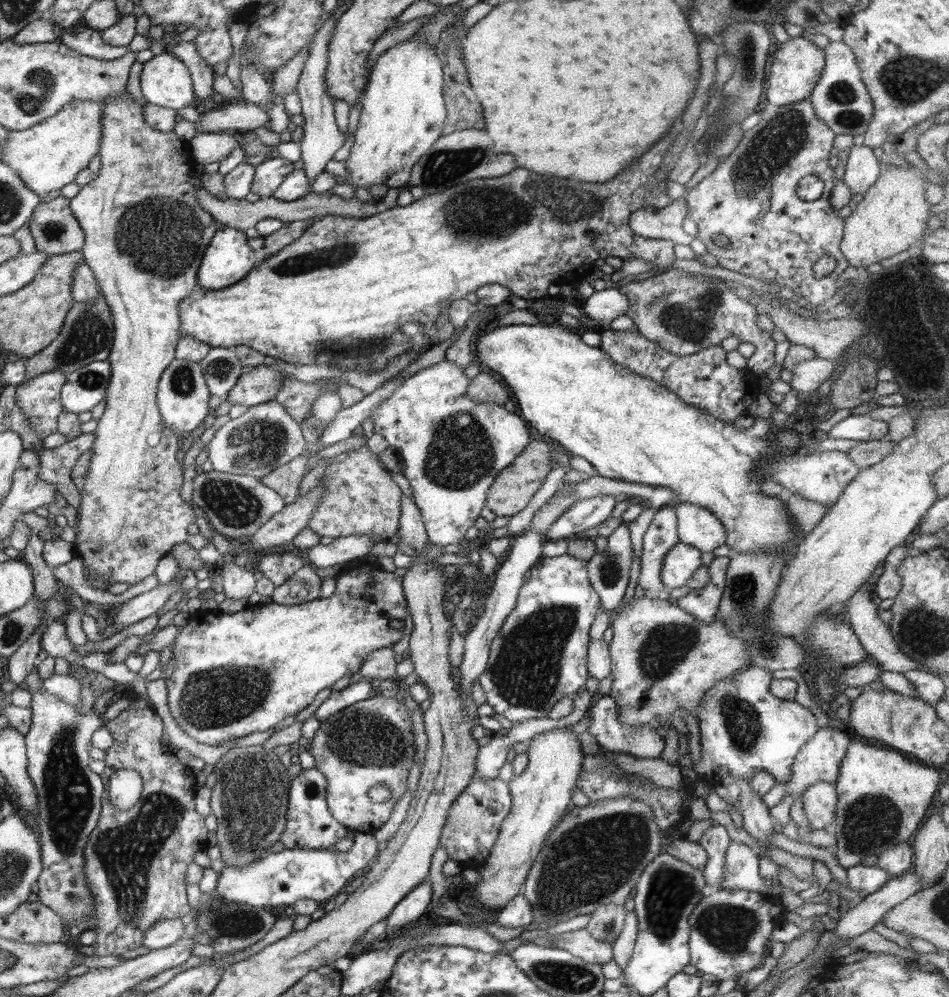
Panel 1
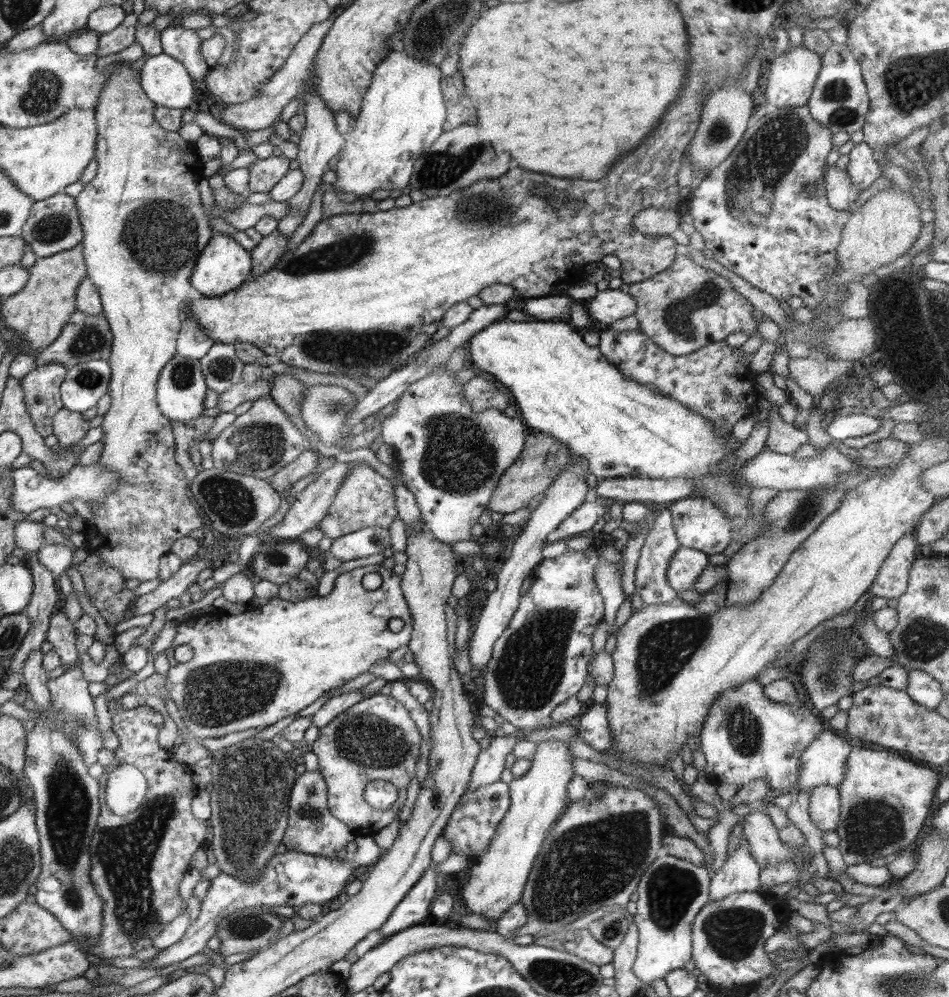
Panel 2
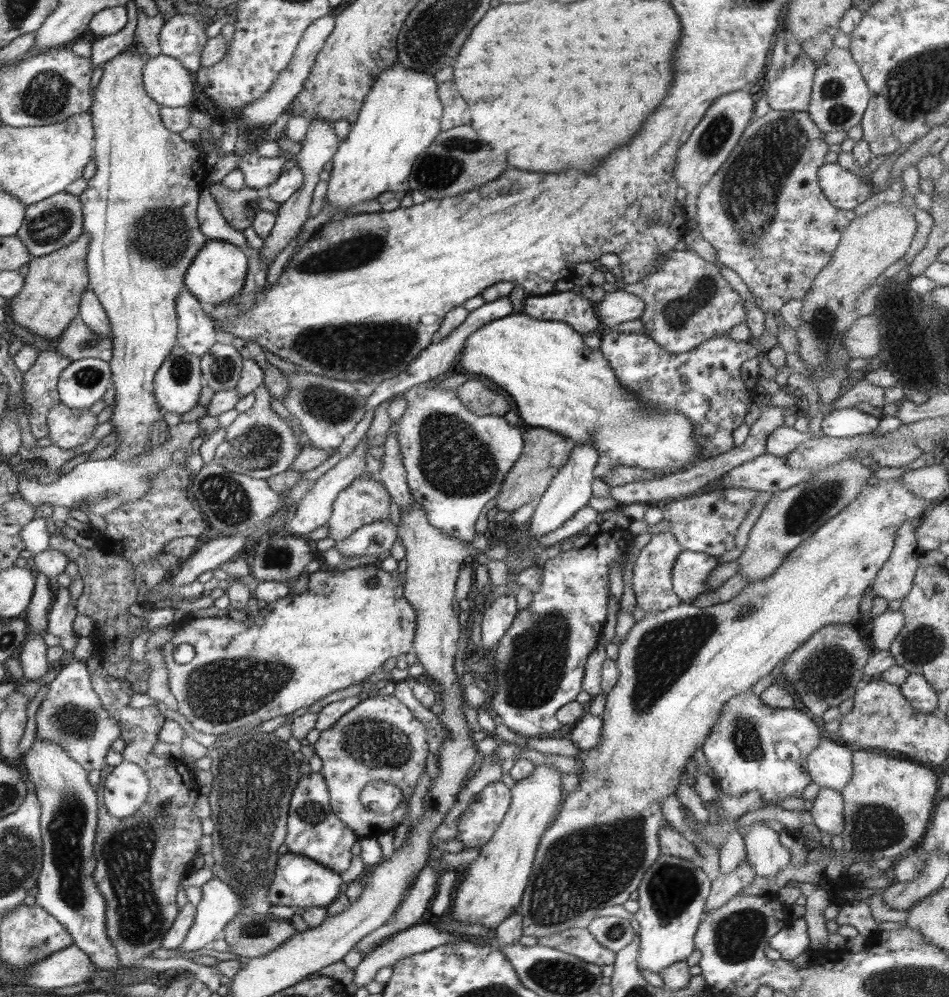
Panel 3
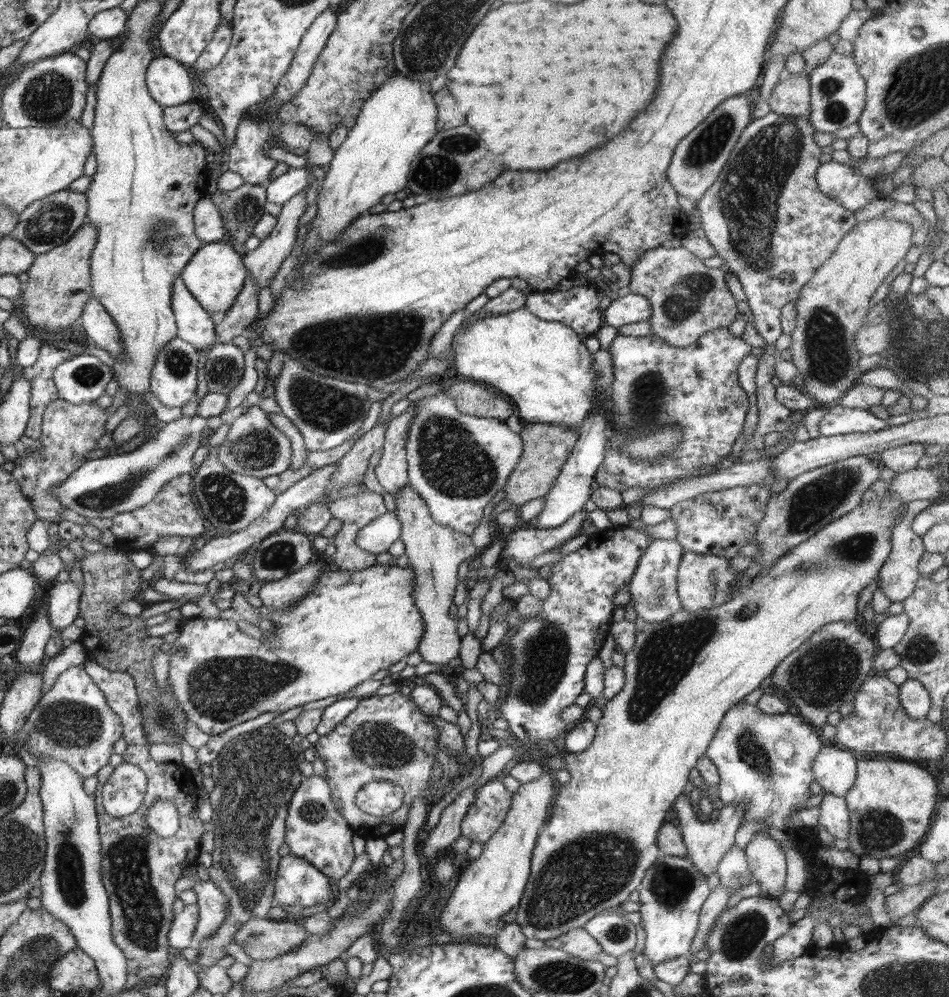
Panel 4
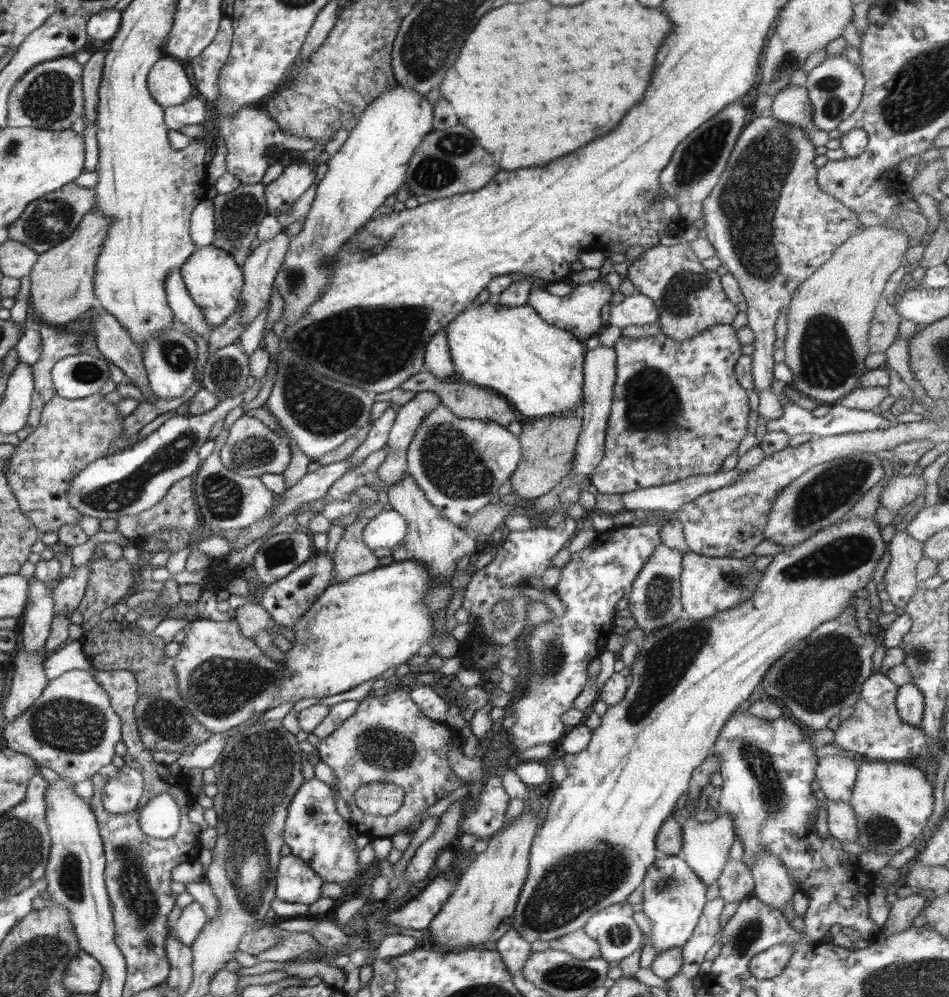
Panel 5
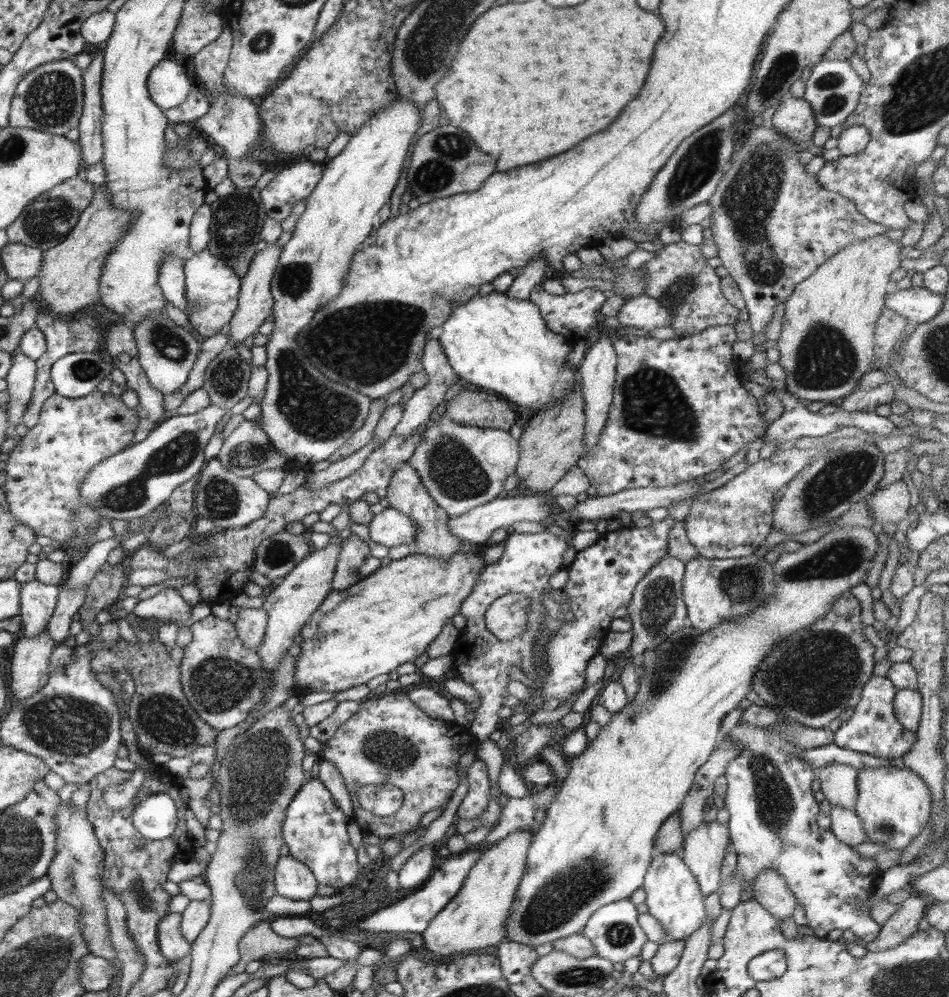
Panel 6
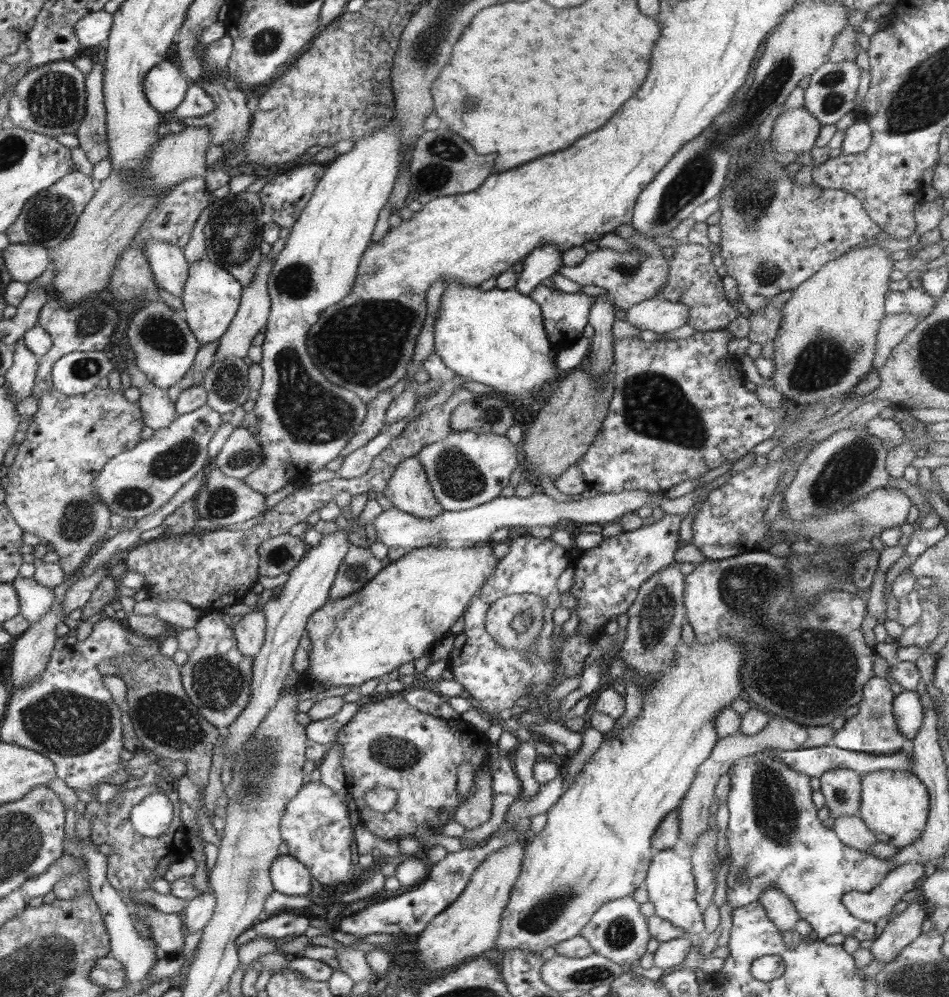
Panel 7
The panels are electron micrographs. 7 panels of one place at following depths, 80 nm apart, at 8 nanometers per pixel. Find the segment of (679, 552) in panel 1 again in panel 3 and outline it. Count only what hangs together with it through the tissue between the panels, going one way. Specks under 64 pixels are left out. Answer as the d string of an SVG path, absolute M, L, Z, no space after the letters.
M688 550L680 552L672 569L672 586L681 603L692 605L692 599L709 593L706 581L717 566L718 557Z

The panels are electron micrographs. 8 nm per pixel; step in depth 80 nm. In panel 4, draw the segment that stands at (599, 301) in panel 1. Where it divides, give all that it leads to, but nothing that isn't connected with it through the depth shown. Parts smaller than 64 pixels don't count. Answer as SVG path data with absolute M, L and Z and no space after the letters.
M630 293L612 300L612 303L603 311L603 314L604 324L615 326L618 329L624 324L650 320L652 307L646 297Z

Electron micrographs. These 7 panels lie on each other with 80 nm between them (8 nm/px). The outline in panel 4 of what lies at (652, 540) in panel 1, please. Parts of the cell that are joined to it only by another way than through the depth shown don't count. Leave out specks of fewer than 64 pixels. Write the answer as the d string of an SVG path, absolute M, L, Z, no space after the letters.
M654 539L638 559L638 567L627 586L634 612L648 624L670 619L670 616L683 610L677 592L677 575L684 552L685 548L677 540Z

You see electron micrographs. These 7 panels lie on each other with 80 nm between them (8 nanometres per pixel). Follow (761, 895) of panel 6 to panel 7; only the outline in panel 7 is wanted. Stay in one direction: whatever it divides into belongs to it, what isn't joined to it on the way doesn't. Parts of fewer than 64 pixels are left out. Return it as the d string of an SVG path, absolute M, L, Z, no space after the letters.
M769 886L759 898L760 904L767 912L768 918L773 920L776 928L781 932L795 930L796 922L799 920L799 912L794 908L791 900L779 889Z

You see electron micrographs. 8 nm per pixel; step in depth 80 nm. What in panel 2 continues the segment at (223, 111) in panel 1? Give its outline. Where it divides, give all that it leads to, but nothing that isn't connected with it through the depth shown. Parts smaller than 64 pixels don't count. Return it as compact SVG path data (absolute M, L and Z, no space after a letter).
M330 20L313 24L312 28L310 28L310 30L302 36L300 42L296 44L292 54L286 59L282 68L278 69L272 76L272 79L266 83L266 86L261 88L262 94L241 104L229 105L226 110L220 114L218 122L232 129L241 131L264 130L264 128L274 125L274 123L278 121L278 117L281 116L284 107L290 104L290 101L302 92L304 80L308 77L308 74L310 74L314 59L318 54L326 33L332 25L333 23L330 22Z

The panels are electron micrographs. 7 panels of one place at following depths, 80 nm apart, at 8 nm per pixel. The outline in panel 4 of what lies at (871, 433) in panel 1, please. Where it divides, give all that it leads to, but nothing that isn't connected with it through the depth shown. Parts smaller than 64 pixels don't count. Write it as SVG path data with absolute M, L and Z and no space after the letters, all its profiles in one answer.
M834 406L826 411L819 425L822 436L836 436L837 434L850 434L882 430L887 427L885 420L876 417L864 409Z

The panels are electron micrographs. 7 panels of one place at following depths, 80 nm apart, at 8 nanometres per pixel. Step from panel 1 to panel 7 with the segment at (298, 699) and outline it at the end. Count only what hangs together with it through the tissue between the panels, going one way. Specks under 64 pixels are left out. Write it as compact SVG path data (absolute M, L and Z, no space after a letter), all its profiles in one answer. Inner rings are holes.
M448 545L446 547L424 547L407 550L407 554L402 556L398 561L390 563L386 567L384 566L384 569L378 572L378 575L370 583L366 584L366 587L358 589L358 592L352 593L352 595L340 597L332 601L328 600L328 603L324 604L324 607L317 612L314 612L308 620L305 634L308 634L311 641L311 652L309 653L310 669L301 675L300 681L306 683L321 682L326 683L328 686L355 686L358 688L364 682L368 682L368 680L374 680L374 678L388 675L393 670L396 670L396 668L398 669L402 664L406 664L406 662L412 662L416 658L429 655L435 643L447 636L454 623L458 622L458 619L468 609L470 601L480 593L480 589L488 581L488 577L492 576L492 573L496 571L499 560L494 556L492 549L490 546L479 545L454 549L452 545ZM218 611L202 616L194 629L199 642L189 652L188 661L179 667L181 681L188 699L198 708L199 714L224 731L246 710L250 700L253 658L238 651L233 630Z

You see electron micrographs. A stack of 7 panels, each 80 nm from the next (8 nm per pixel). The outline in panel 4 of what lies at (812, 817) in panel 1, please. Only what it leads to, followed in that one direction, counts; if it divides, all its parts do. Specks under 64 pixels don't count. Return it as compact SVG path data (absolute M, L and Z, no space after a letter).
M824 792L820 808L819 824L826 832L830 832L833 838L847 839L850 834L850 811L845 797L834 796Z

